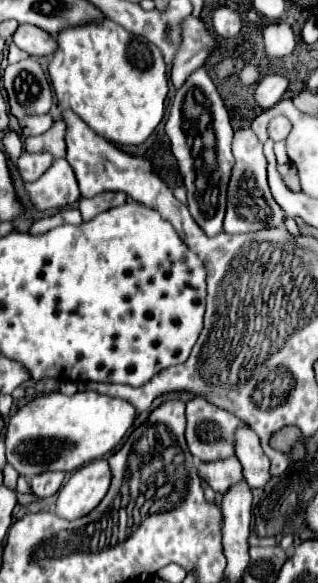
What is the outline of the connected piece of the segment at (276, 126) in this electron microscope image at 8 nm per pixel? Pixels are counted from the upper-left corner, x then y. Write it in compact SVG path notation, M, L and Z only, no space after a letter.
M274 117L274 119L270 121L270 125L268 125L268 135L270 135L270 139L282 141L282 139L286 139L288 133L290 133L290 123L288 123L286 117Z

